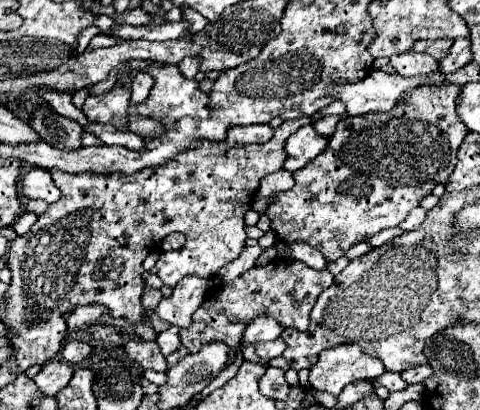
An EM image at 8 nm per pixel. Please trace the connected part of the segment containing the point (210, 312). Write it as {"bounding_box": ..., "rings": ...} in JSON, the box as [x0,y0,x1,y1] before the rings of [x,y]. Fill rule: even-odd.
{"bounding_box":[181,262,334,352],"rings":[[[269,262],[265,266],[253,266],[243,272],[233,284],[223,286],[219,293],[212,293],[193,314],[193,324],[187,330],[181,330],[181,342],[189,352],[197,352],[205,342],[221,340],[233,350],[241,344],[241,336],[251,320],[257,316],[267,316],[277,320],[283,328],[297,328],[307,332],[311,322],[311,310],[317,302],[317,296],[333,284],[334,276],[329,270],[313,270],[305,262]]]}

